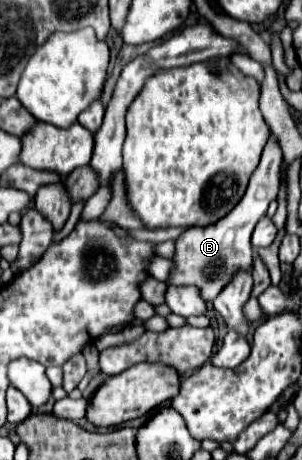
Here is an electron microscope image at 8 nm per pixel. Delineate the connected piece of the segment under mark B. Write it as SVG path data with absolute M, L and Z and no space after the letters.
M268 141L260 159L260 165L256 167L254 175L250 177L250 185L246 189L246 195L242 201L230 211L230 215L222 217L220 223L214 223L210 227L190 227L176 239L176 253L172 257L172 269L166 279L168 285L194 285L200 289L200 295L206 303L214 301L222 287L230 283L230 279L238 271L250 271L254 261L254 249L250 243L252 231L256 223L266 215L268 205L276 199L278 187L280 187L280 163L282 163L282 151L278 141Z

